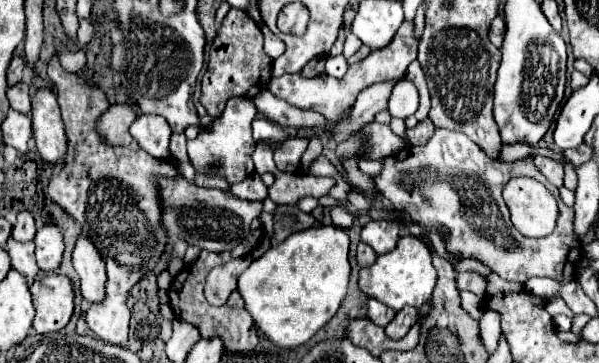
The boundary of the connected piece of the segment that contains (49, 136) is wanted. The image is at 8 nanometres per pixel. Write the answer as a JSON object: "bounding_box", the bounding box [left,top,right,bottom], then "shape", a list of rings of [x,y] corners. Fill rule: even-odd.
{"bounding_box":[33,89,67,165],"shape":[[[37,89],[33,95],[33,133],[43,161],[51,165],[65,161],[67,135],[55,91],[51,89]]]}

